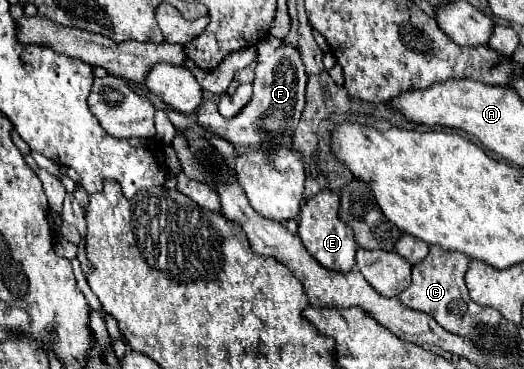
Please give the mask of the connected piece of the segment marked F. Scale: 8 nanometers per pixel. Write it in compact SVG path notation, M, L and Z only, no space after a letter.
M269 36L257 44L257 68L255 68L255 80L253 80L253 96L249 104L237 116L223 118L217 112L215 102L203 98L203 102L195 110L197 124L205 132L219 136L231 144L289 146L305 106L305 84L307 84L307 74L297 48L291 44L283 44L283 40L279 38Z

